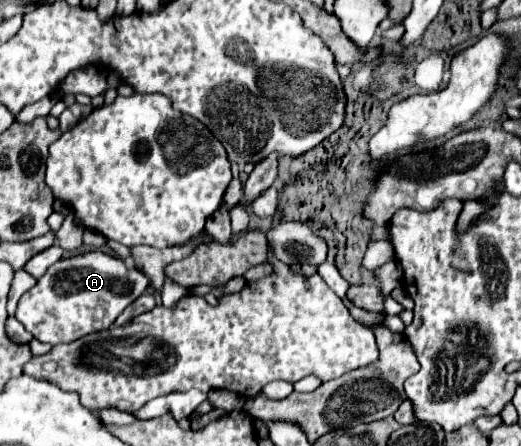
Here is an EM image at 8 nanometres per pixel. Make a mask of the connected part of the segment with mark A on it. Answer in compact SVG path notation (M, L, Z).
M86 252L72 258L62 258L38 278L36 286L22 294L16 318L40 342L60 344L78 340L90 332L106 330L134 298L144 294L148 278L128 266L124 260L106 252Z

